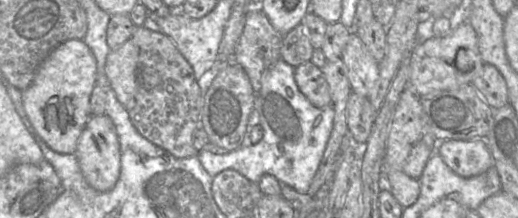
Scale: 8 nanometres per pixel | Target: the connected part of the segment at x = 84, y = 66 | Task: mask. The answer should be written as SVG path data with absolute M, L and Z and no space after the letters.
M70 39L57 45L39 66L34 80L22 91L25 113L37 134L55 152L75 154L78 139L90 115L90 96L97 79L97 62L90 48L81 39Z

